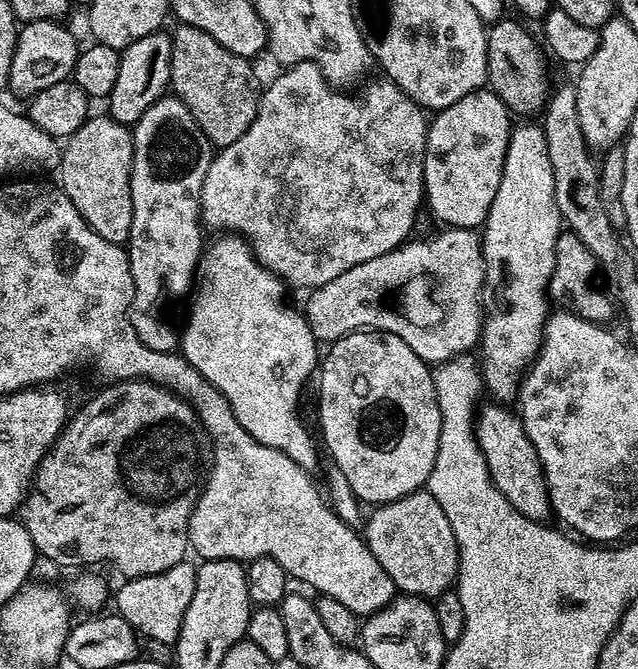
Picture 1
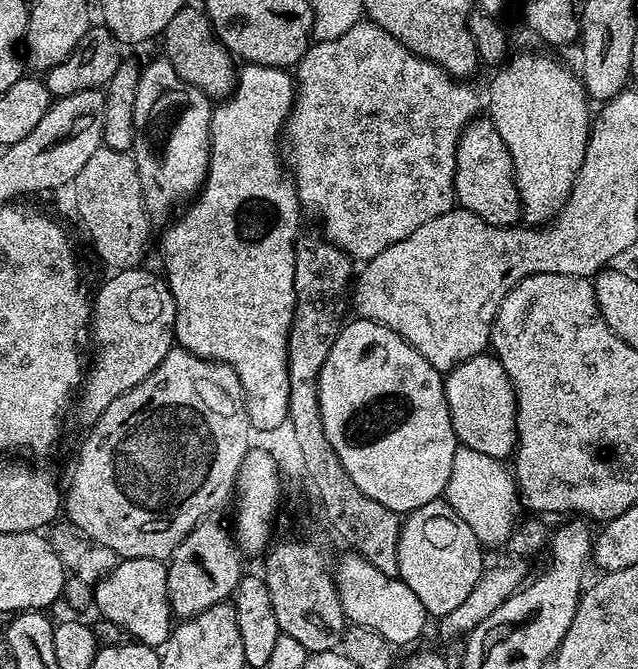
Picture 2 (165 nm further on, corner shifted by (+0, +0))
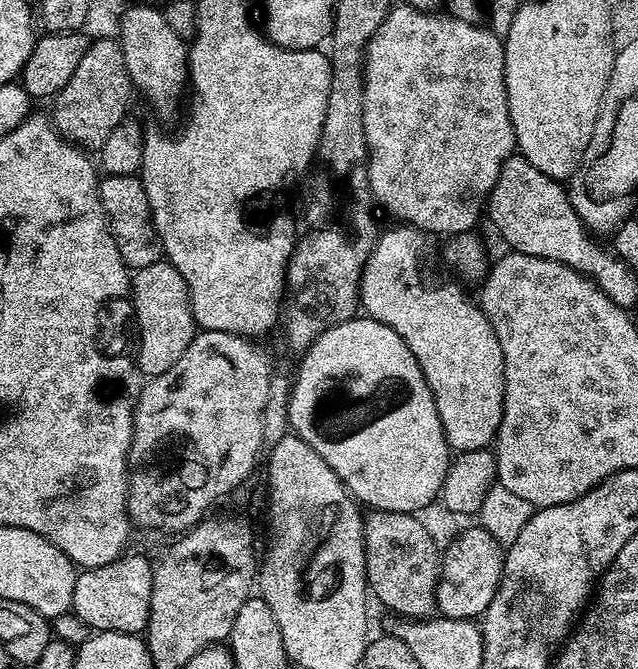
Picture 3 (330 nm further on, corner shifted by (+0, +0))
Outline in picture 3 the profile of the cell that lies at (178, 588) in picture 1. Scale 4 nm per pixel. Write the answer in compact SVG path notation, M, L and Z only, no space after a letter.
M125 554L101 568L85 568L74 582L70 611L96 632L121 632L131 636L143 633L150 616L153 565L144 556Z

